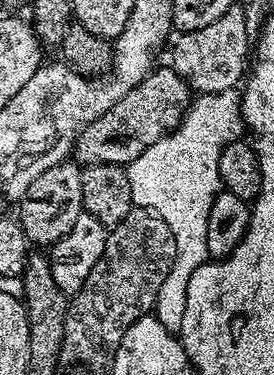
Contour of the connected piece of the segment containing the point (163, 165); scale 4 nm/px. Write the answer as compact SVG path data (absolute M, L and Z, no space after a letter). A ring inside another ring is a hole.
M240 90L205 93L191 101L183 121L175 130L158 139L147 151L141 151L141 155L126 166L132 206L147 209L165 219L169 231L173 231L173 243L177 243L173 267L169 275L165 275L161 291L157 291L153 310L155 318L171 333L178 334L181 319L185 316L185 295L189 295L189 279L193 271L209 260L207 228L213 199L221 191L221 151L229 142L240 140L244 133Z

